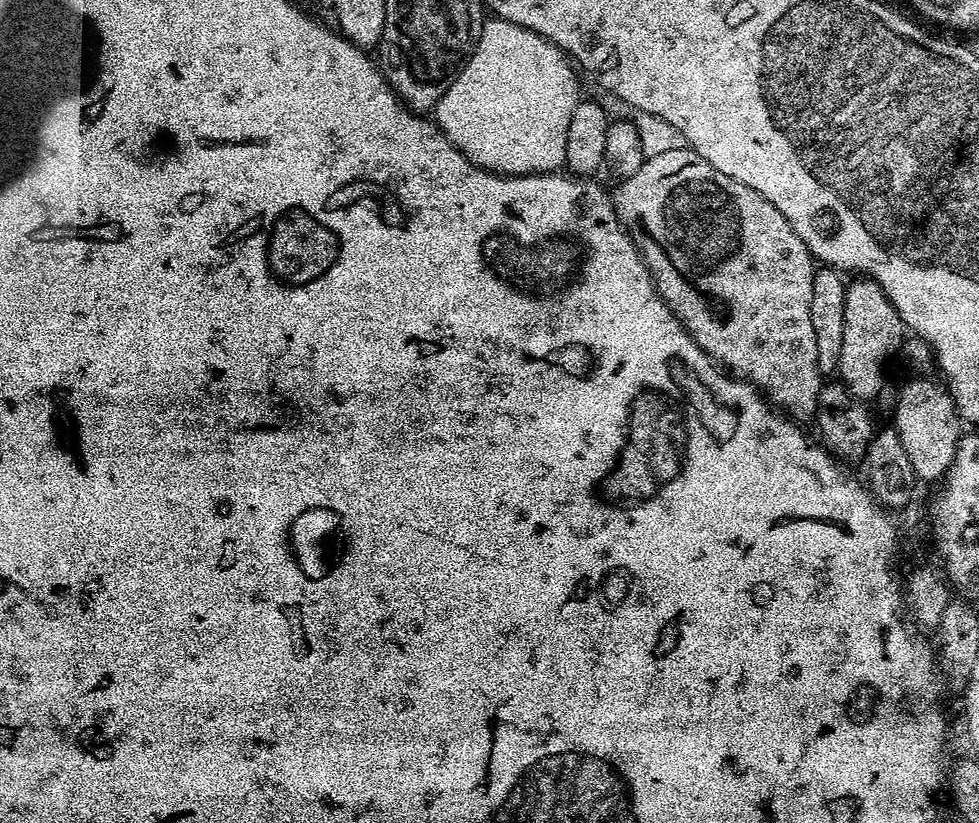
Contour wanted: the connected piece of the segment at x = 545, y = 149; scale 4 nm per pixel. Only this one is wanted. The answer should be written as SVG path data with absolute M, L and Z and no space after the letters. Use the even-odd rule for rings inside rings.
M499 18L485 21L478 46L458 78L434 109L434 120L469 163L500 175L522 176L559 171L564 165L566 133L582 93L567 53L526 27Z

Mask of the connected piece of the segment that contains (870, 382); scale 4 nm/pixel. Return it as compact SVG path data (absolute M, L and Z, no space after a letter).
M860 276L853 280L856 281L850 282L846 287L842 352L836 370L854 397L862 399L859 400L862 402L870 402L866 400L876 397L884 386L886 362L893 353L896 354L899 351L906 329L896 307L886 298L879 283L869 280L866 276Z

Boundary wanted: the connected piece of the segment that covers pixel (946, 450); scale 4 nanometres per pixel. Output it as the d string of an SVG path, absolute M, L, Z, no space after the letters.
M937 380L912 381L905 386L904 393L896 404L894 427L901 436L902 447L910 458L910 466L920 480L939 481L948 473L962 435L962 421L956 412L952 395Z

